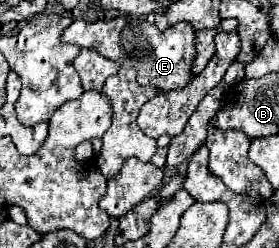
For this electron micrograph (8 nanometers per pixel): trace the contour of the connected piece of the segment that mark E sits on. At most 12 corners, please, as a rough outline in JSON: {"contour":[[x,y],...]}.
{"contour":[[141,17],[73,21],[63,43],[165,93],[193,79],[195,29]]}

